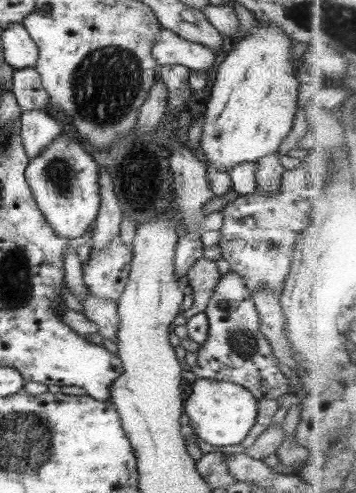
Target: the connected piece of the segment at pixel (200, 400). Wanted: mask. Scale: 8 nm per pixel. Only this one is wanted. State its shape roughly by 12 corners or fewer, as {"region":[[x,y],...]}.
{"region":[[191,378],[184,413],[200,439],[239,445],[258,399],[228,381]]}

